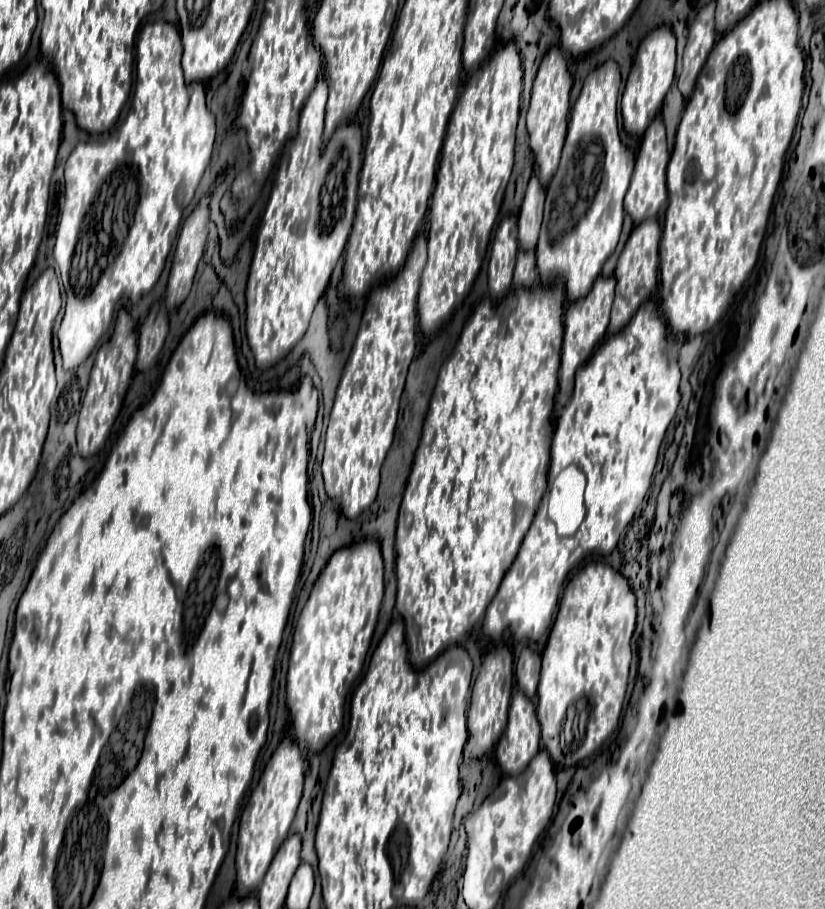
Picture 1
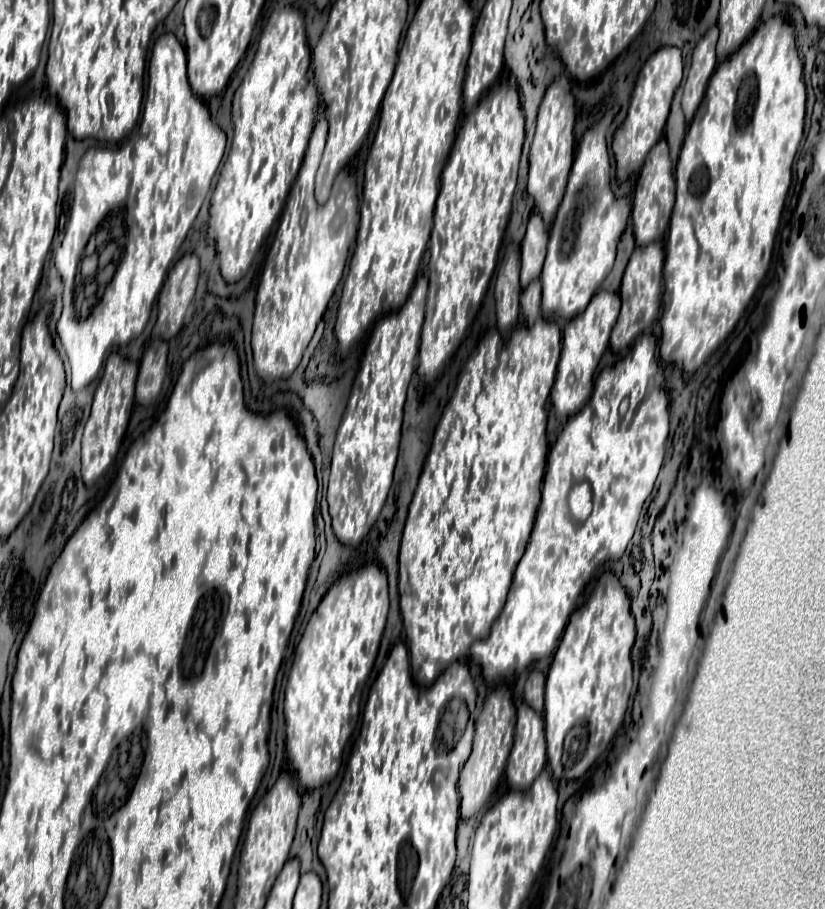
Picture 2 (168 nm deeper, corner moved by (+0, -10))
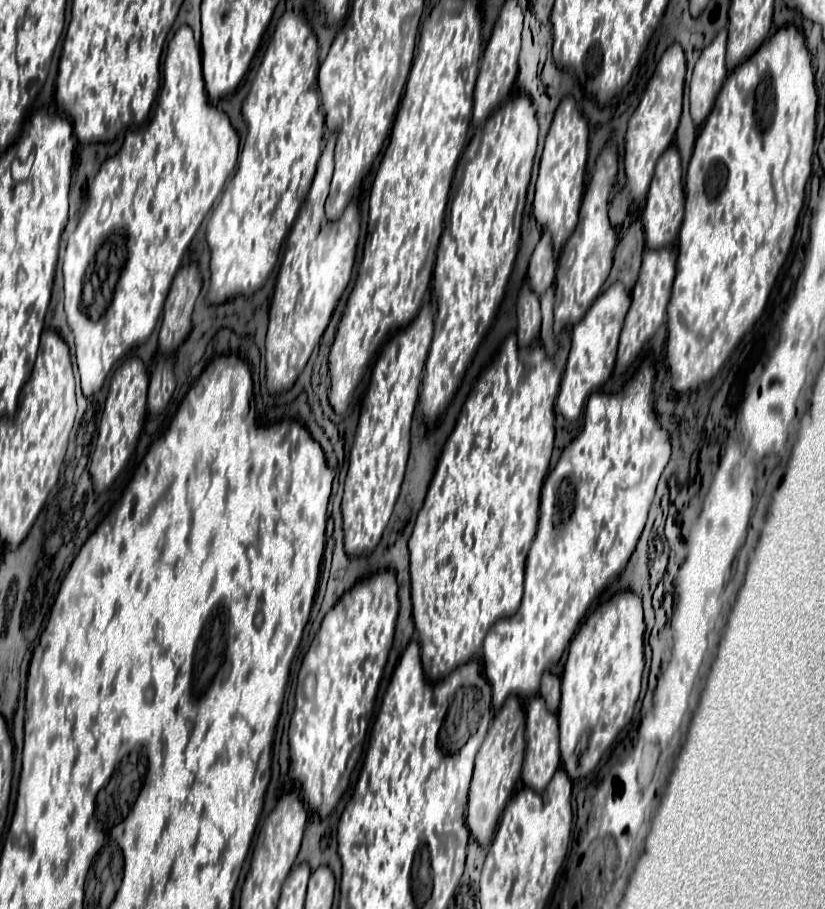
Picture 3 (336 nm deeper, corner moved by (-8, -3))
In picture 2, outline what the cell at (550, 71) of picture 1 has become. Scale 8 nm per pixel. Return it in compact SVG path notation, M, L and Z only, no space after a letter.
M562 74L558 76L546 90L538 120L536 120L536 134L534 142L530 148L530 176L528 176L528 194L534 198L536 212L540 212L542 220L546 226L552 224L556 210L562 202L564 188L568 182L568 172L574 160L574 118L576 118L576 108L574 108L574 96L570 92L570 82Z

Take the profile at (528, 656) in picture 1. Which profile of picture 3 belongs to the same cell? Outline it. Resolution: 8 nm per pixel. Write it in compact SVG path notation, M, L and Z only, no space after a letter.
M544 673L542 677L542 687L540 687L540 695L544 697L548 711L556 713L558 705L560 705L560 677L552 675L552 673Z

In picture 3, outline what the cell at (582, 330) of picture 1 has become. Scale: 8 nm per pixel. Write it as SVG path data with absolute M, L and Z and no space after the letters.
M614 283L608 291L604 291L592 303L592 307L584 315L584 319L578 325L574 325L572 347L570 347L570 355L568 355L568 361L566 361L558 401L556 401L564 419L576 421L582 415L590 393L596 387L600 387L602 383L606 383L608 377L612 375L614 361L616 361L616 349L618 349L618 337L620 337L622 323L624 323L624 317L628 313L628 307L630 307L628 291L624 289L622 283Z

